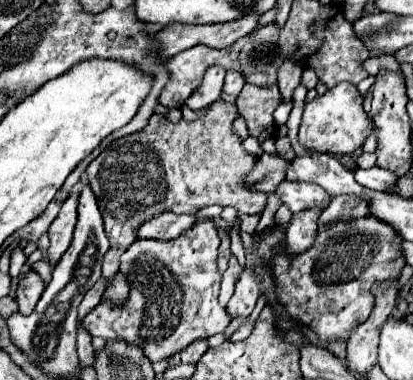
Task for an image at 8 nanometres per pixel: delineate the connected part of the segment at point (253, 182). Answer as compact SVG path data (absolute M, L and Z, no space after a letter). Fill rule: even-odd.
M262 153L254 165L254 169L246 175L244 183L250 189L258 189L264 193L272 193L280 181L284 181L284 171L290 161L284 161L276 155Z

